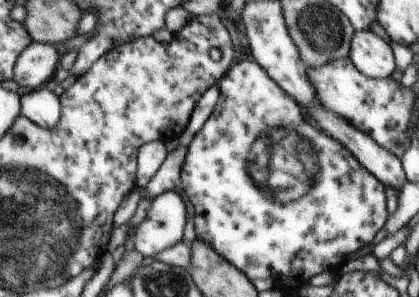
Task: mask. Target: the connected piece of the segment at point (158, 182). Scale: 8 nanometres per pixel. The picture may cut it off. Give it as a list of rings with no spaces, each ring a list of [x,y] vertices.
[[[178,144],[170,154],[166,155],[159,171],[157,171],[150,183],[140,189],[141,197],[155,197],[162,193],[175,189],[180,183],[180,169],[184,162],[186,146]]]

